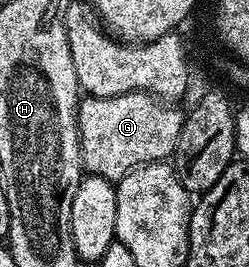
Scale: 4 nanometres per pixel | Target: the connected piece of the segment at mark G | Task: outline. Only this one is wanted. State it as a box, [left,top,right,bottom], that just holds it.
[77,93,184,183]

